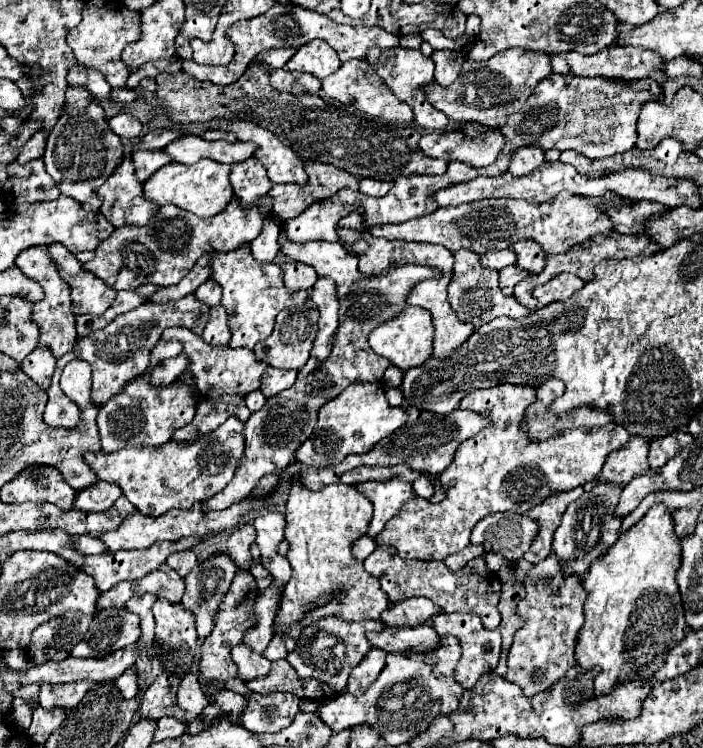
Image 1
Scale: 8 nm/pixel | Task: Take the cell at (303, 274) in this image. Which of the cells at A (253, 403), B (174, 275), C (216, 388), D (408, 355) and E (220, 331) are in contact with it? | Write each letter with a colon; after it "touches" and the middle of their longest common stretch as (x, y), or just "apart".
A: apart
B: apart
C: apart
D: apart
E: apart

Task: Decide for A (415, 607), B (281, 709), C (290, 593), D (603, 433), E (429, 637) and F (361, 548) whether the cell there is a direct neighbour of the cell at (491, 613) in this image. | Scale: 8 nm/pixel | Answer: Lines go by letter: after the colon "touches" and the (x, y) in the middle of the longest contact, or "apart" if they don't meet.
A: touches (419, 596)
B: apart
C: touches (377, 579)
D: touches (408, 559)
E: apart
F: touches (372, 553)

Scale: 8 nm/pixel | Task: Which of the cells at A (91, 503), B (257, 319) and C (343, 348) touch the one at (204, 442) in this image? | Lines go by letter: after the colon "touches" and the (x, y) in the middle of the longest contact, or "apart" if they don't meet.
A: touches (112, 482)
B: apart
C: touches (235, 468)

